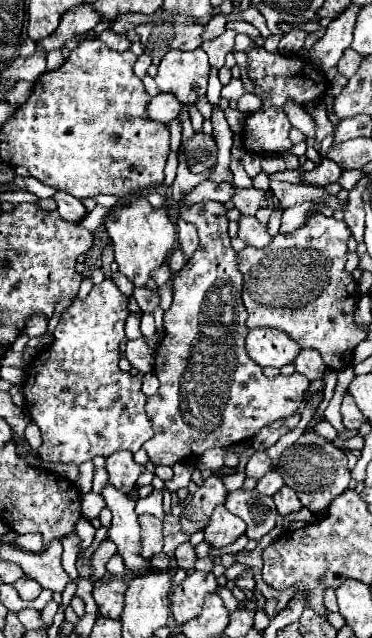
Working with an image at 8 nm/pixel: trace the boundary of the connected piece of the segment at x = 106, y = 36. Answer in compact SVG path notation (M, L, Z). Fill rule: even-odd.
M107 29L101 33L99 37L103 43L107 43L109 49L113 51L127 51L131 47L131 41L125 37L125 35L119 35L119 33L113 33L113 29Z

